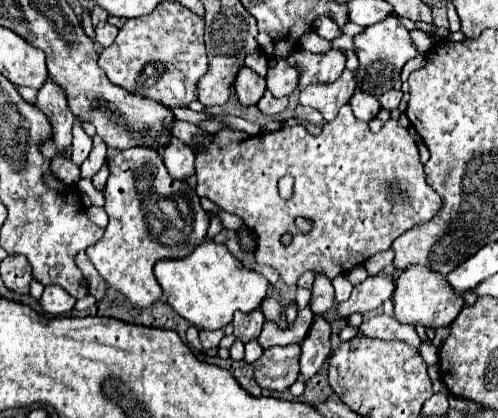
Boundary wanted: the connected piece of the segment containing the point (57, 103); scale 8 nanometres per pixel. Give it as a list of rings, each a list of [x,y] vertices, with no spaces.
[[[46,81],[46,85],[38,91],[36,107],[44,107],[44,115],[52,123],[52,140],[58,149],[64,149],[72,143],[72,127],[74,127],[74,115],[68,107],[66,95],[54,81]]]

